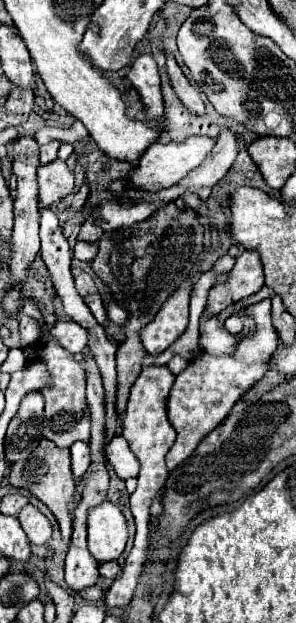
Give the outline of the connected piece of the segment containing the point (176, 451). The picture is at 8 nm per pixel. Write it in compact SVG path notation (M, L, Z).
M266 298L259 303L252 304L244 314L231 315L225 322L243 322L245 317L251 317L257 327L257 335L251 339L239 339L233 355L209 355L199 353L189 365L175 377L175 383L169 391L167 403L167 417L171 427L177 431L177 439L167 453L167 471L173 471L181 461L185 461L199 441L207 437L229 413L235 401L253 385L257 383L265 369L267 369L267 355L277 347L277 331L271 319L271 299Z

